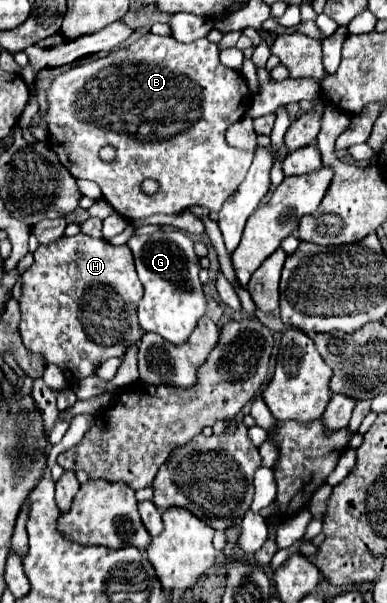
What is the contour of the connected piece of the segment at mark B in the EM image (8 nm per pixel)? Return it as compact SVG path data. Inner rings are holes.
M146 34L130 46L70 68L56 76L48 90L48 110L44 120L48 124L50 150L54 150L62 166L74 178L96 182L106 202L128 220L152 214L180 214L194 204L220 212L226 198L232 196L244 180L254 152L232 148L224 140L226 128L246 114L250 88L236 70L222 66L218 56L218 46L208 38L182 44L172 36ZM104 146L116 150L112 162L100 158L100 148ZM148 178L156 180L160 186L152 196L142 190L142 182Z

